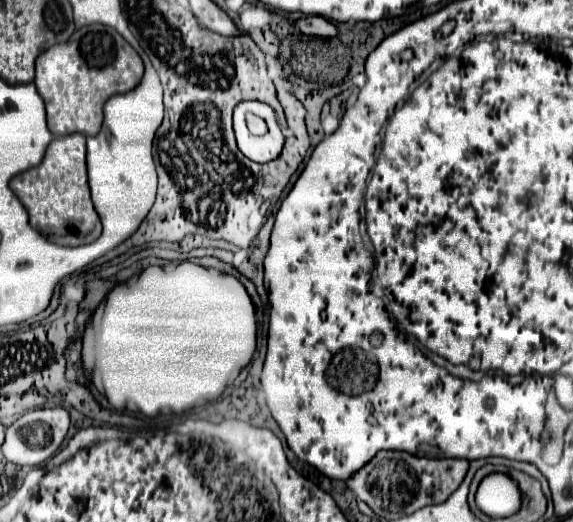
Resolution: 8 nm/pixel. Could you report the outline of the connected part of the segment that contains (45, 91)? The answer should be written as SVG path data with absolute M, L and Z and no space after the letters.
M86 25L66 43L56 43L36 59L36 89L46 105L50 133L96 135L102 125L102 107L108 97L134 89L144 73L140 55L108 25Z

